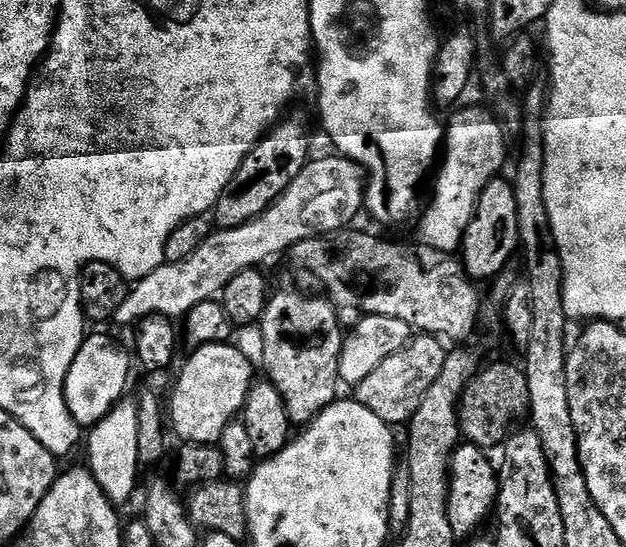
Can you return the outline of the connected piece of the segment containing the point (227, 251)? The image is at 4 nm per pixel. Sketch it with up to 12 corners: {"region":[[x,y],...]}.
{"region":[[313,157],[262,216],[129,289],[115,325],[183,320],[238,272],[351,227],[366,175]]}

